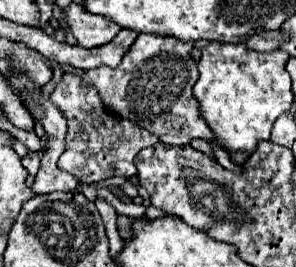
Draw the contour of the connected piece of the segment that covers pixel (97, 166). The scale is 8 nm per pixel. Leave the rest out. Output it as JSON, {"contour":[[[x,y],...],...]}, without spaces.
{"contour":[[[64,74],[54,92],[50,94],[50,100],[54,100],[54,104],[60,108],[68,122],[66,152],[60,156],[58,166],[70,172],[80,182],[94,184],[112,176],[134,176],[136,154],[158,142],[158,136],[150,134],[138,124],[112,116],[98,98],[98,92],[90,86],[82,88],[76,74]]]}

